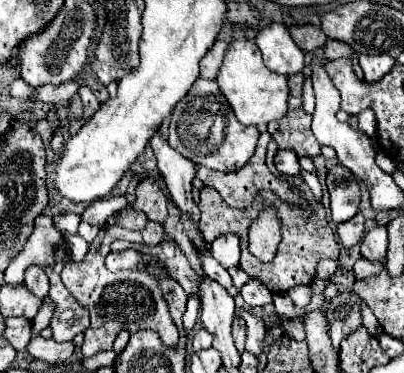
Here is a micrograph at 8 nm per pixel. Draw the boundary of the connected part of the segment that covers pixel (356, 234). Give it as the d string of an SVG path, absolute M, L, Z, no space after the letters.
M357 212L351 220L343 222L343 224L337 224L337 234L339 234L339 240L345 248L353 248L361 242L363 238L363 214Z

